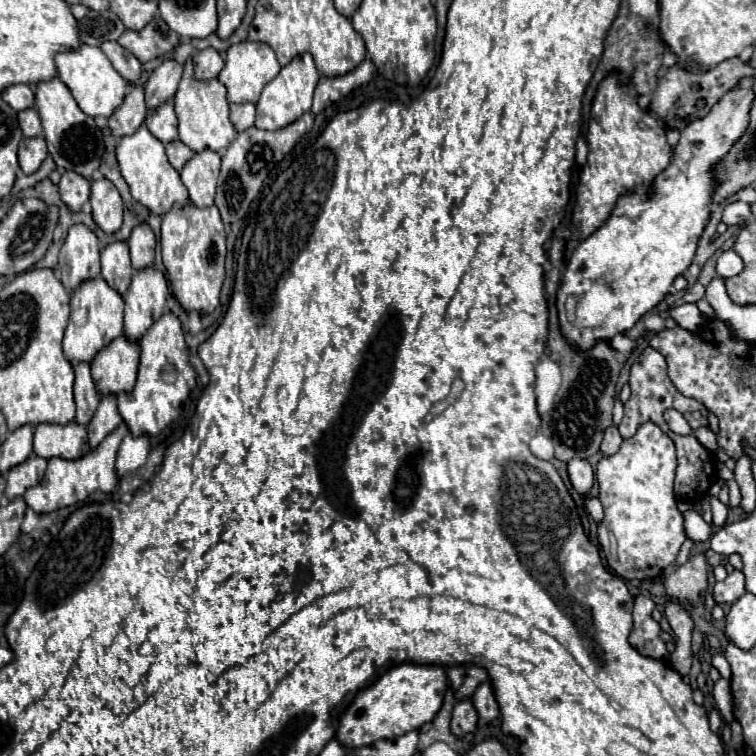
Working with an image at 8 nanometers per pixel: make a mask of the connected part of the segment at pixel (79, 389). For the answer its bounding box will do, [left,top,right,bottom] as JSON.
[74,363,100,425]

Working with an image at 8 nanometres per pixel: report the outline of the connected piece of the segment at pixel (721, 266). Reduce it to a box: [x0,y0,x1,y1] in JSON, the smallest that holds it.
[716,249,744,279]

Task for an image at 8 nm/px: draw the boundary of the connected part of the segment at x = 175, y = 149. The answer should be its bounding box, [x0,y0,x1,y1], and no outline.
[166,141,194,171]

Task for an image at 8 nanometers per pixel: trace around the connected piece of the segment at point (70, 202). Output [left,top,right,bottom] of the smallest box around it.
[58,171,90,211]

